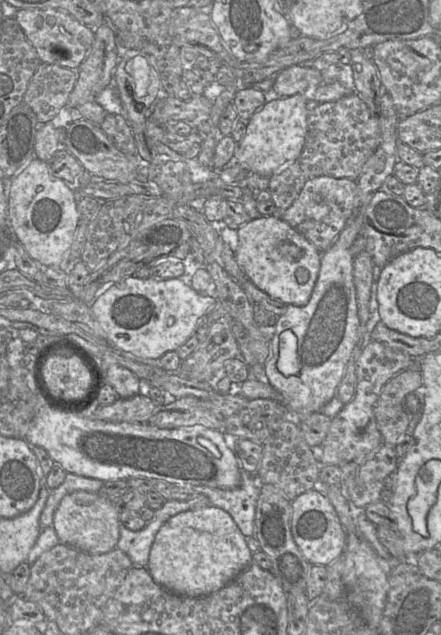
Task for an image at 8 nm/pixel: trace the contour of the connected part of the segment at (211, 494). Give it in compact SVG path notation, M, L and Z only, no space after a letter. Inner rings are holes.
M241 469L240 485L233 489L192 486L192 493L205 495L211 505L229 513L245 537L255 537L255 513L260 483L255 475Z

